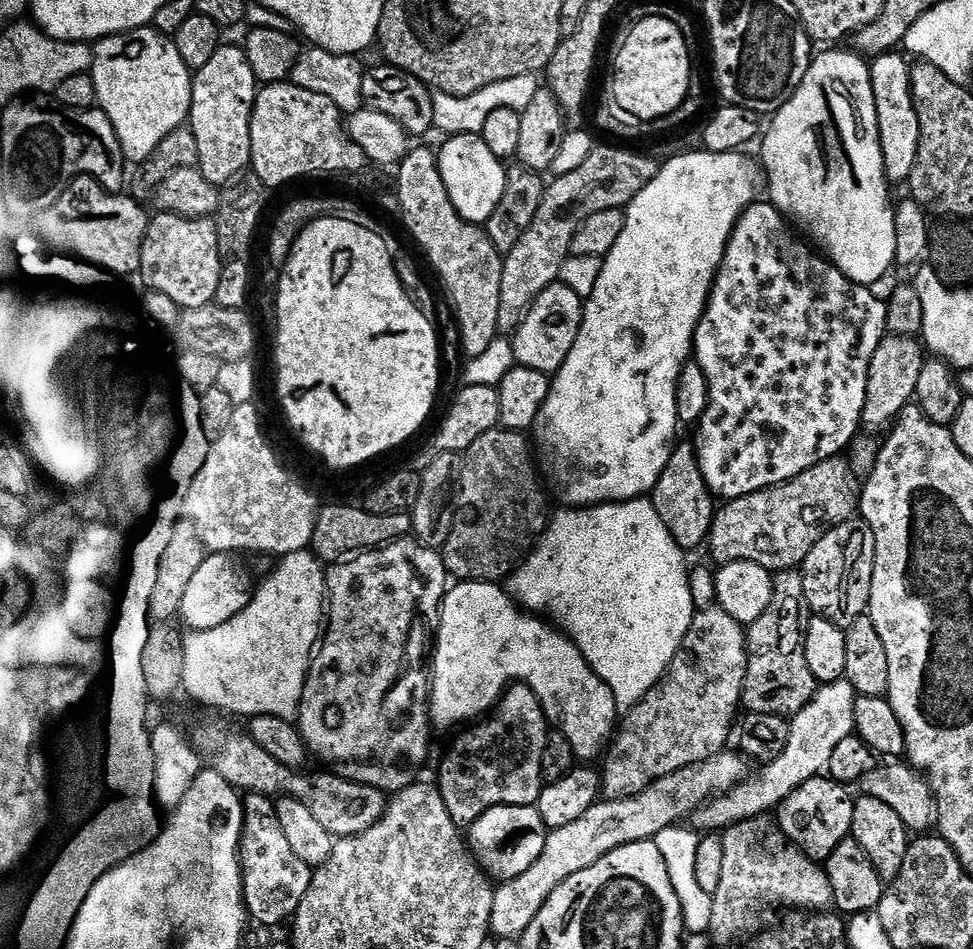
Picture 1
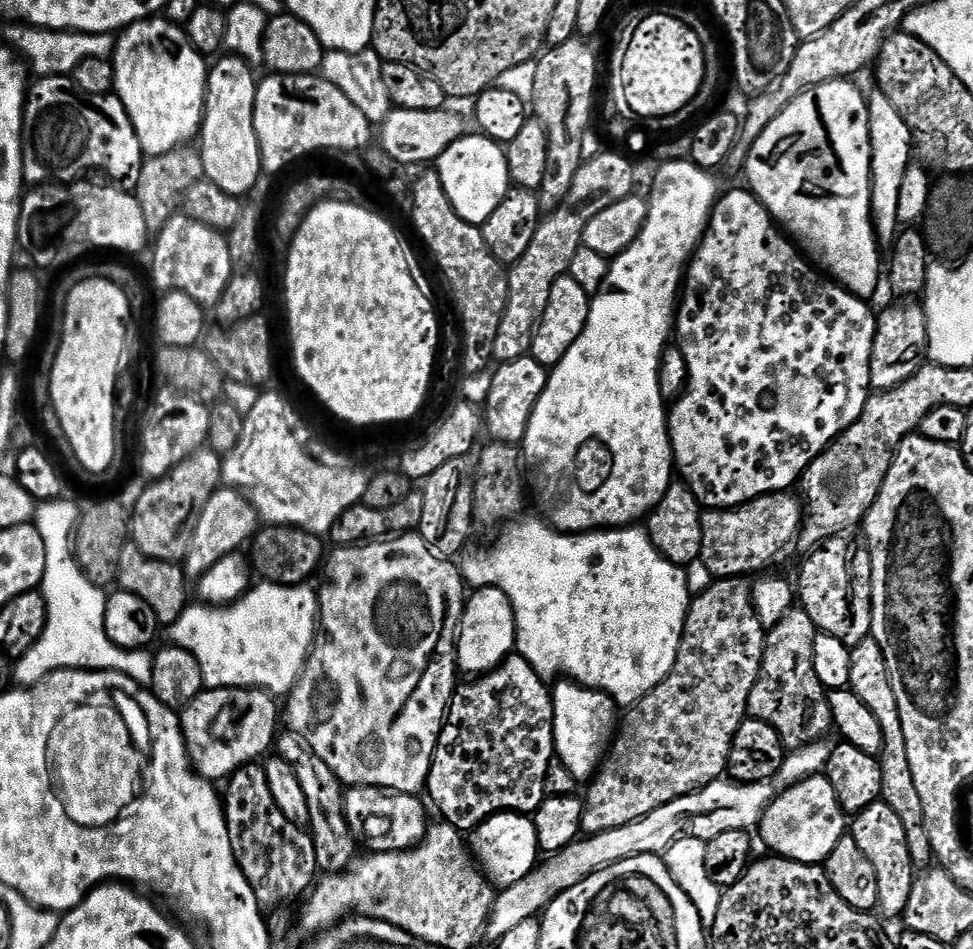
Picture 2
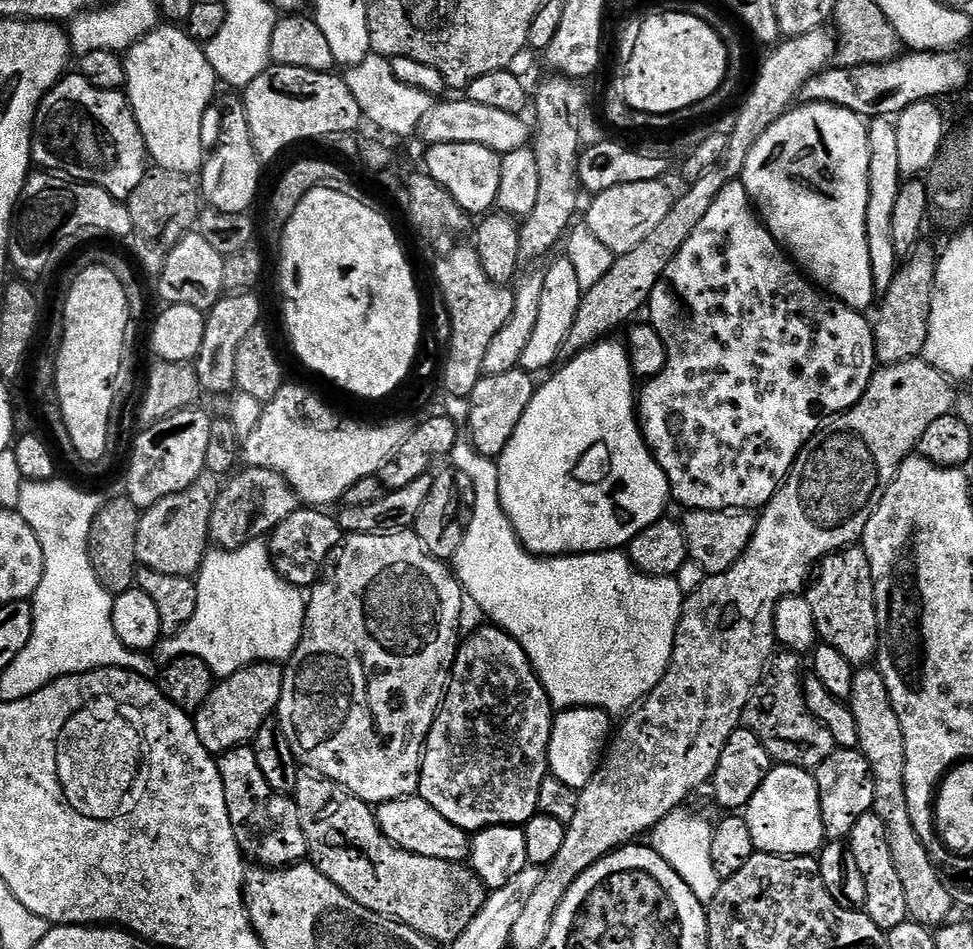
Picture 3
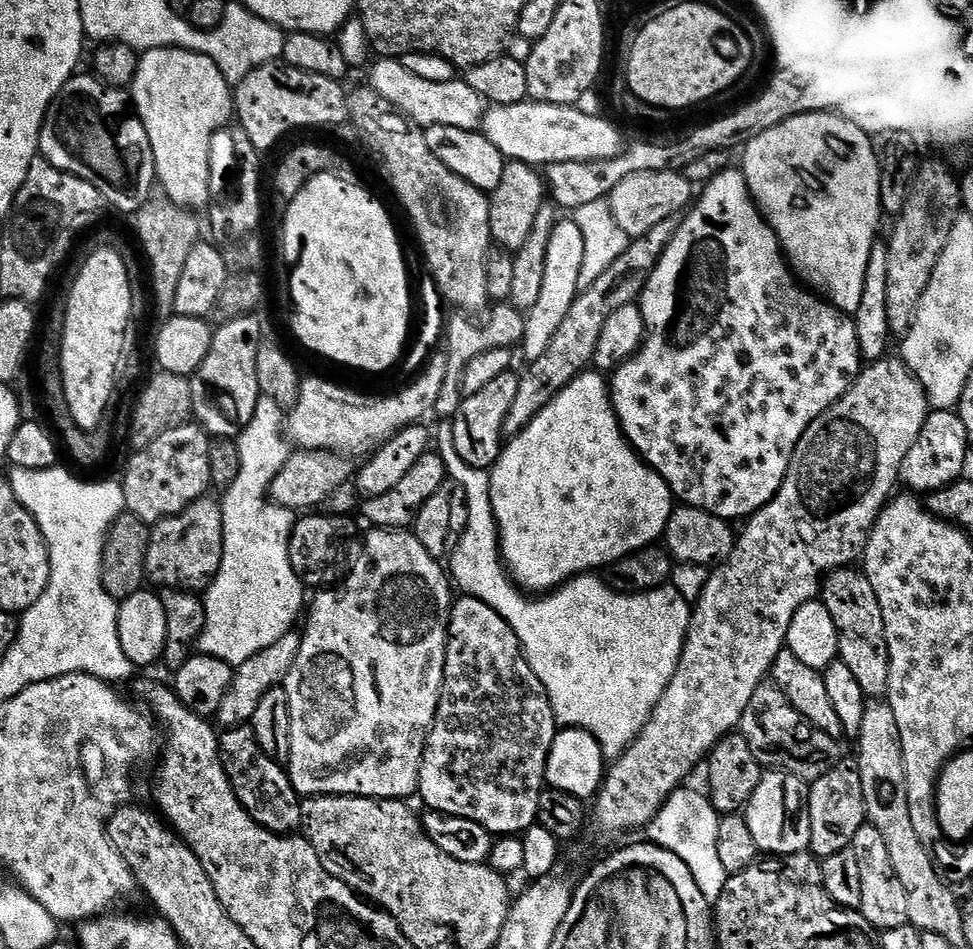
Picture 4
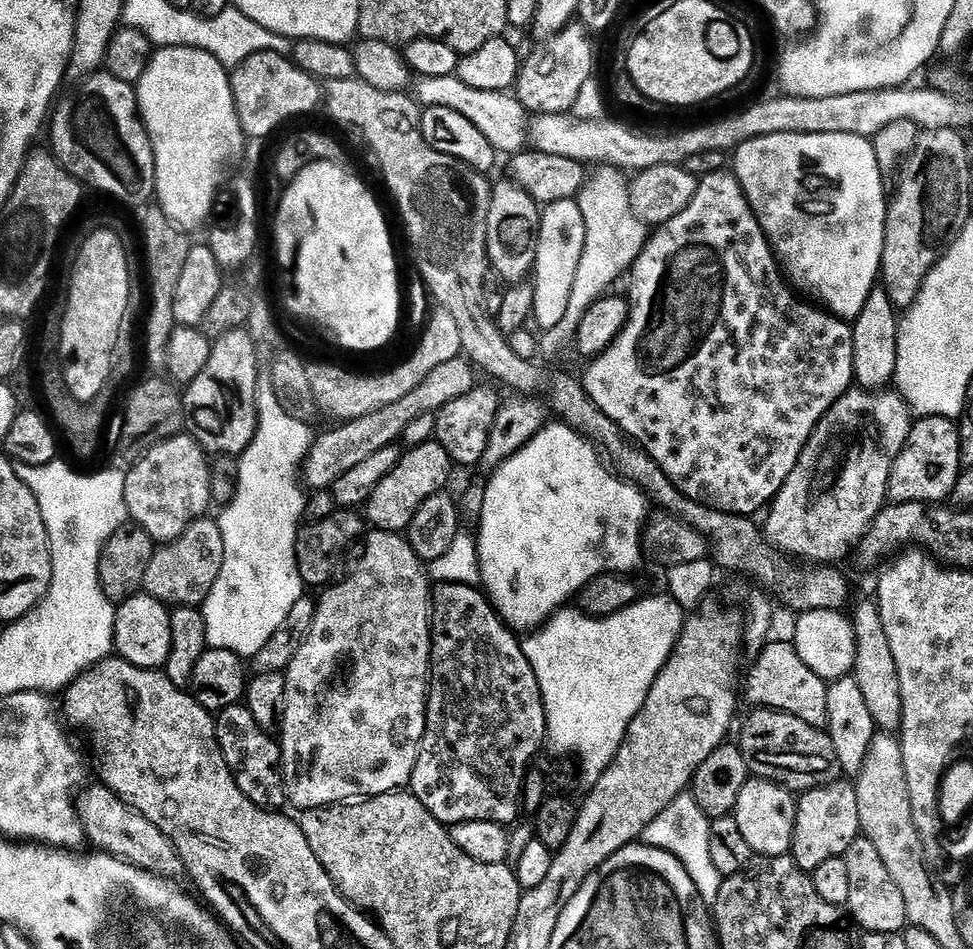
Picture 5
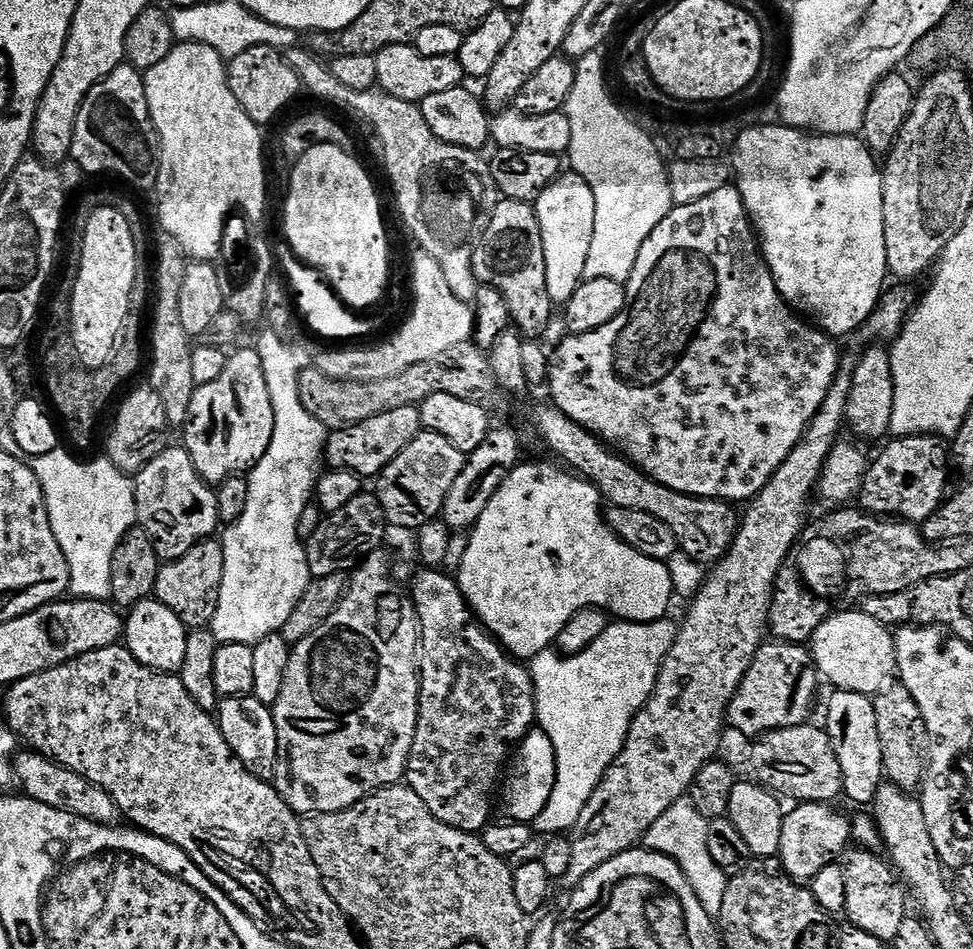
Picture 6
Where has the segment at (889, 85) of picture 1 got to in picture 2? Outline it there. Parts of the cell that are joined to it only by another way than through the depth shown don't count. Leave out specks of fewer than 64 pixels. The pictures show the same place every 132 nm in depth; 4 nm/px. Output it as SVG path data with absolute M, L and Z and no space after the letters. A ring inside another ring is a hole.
M873 91L873 96L867 97L868 121L870 122L870 206L872 207L872 228L876 232L876 243L881 249L891 249L897 236L902 231L902 225L898 218L898 198L902 190L902 177L906 175L908 167L914 163L914 141L910 126L906 126L906 118L898 114L894 102L886 98L882 91Z

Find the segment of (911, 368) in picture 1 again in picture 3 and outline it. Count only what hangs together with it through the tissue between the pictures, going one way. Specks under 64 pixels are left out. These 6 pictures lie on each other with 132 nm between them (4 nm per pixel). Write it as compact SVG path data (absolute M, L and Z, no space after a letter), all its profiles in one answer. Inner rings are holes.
M921 242L916 245L894 274L894 282L882 294L879 301L880 313L874 316L874 335L876 337L876 359L881 365L897 364L915 360L926 346L926 334L930 322L932 298L936 295L937 253L931 252Z

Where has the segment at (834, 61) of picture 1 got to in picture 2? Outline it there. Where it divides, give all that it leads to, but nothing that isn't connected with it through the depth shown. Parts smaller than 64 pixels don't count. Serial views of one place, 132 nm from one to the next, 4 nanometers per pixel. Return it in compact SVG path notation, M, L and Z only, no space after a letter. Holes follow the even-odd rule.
M851 79L847 80L831 80L822 86L814 86L807 88L806 91L798 98L794 98L786 106L786 110L782 110L782 114L778 114L778 118L774 118L774 122L770 122L770 126L766 126L766 130L762 130L762 134L758 138L758 142L754 142L754 146L750 150L748 160L744 163L743 175L748 175L746 181L747 187L762 202L762 206L776 221L777 225L799 247L802 249L803 255L817 269L823 270L831 279L840 284L847 292L852 292L855 296L861 298L872 298L876 292L876 287L882 284L882 260L880 264L880 255L882 249L876 243L876 232L872 228L872 207L870 206L870 122L868 121L868 101L865 93L860 93L855 88Z

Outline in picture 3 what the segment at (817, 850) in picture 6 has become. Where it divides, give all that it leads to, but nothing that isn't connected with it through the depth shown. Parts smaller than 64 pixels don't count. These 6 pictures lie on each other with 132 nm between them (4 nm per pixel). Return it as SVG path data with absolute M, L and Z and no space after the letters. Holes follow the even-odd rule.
M837 748L826 762L814 769L818 794L822 802L822 826L829 841L847 841L850 830L854 830L858 818L872 811L874 802L874 778L870 762L859 750L854 748Z

